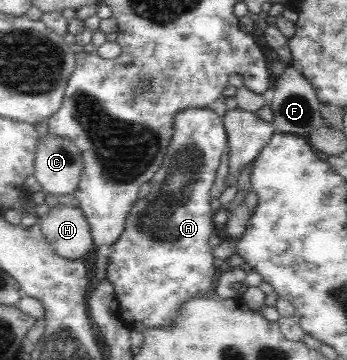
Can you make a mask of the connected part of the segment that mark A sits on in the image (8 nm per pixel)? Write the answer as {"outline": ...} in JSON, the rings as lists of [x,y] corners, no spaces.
{"outline":[[[186,108],[177,112],[176,116],[173,116],[173,130],[171,132],[171,140],[169,140],[169,146],[167,146],[167,152],[163,158],[161,168],[154,174],[150,183],[150,193],[144,199],[139,199],[130,210],[125,230],[119,237],[119,240],[108,249],[109,259],[108,266],[106,268],[106,278],[111,281],[115,288],[115,295],[119,301],[119,308],[116,312],[118,318],[127,323],[130,326],[133,322],[141,322],[145,328],[160,328],[166,325],[172,324],[173,320],[177,319],[178,309],[187,301],[199,296],[206,296],[212,291],[216,277],[220,270],[213,265],[213,255],[211,254],[211,247],[209,247],[209,236],[215,232],[215,224],[213,222],[214,211],[210,207],[211,195],[210,190],[215,180],[215,174],[217,174],[217,168],[225,150],[227,150],[227,133],[223,126],[223,119],[217,115],[215,111],[209,108]]]}

